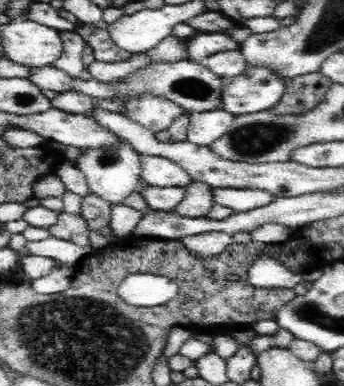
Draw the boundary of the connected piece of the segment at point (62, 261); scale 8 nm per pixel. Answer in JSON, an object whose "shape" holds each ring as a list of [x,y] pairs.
{"shape":[[[50,235],[42,241],[28,242],[25,250],[17,254],[20,260],[24,255],[42,255],[51,257],[58,266],[76,267],[91,252],[90,248],[80,248],[72,242]]]}

